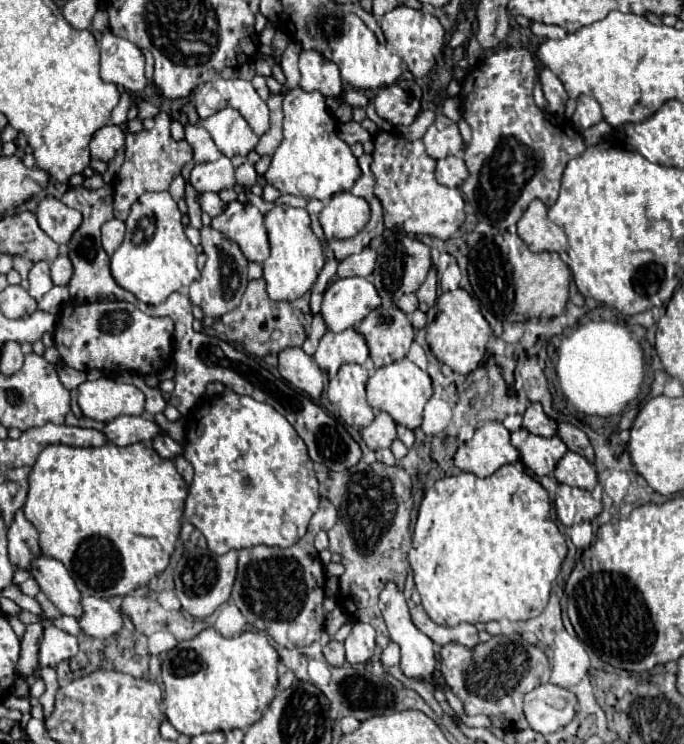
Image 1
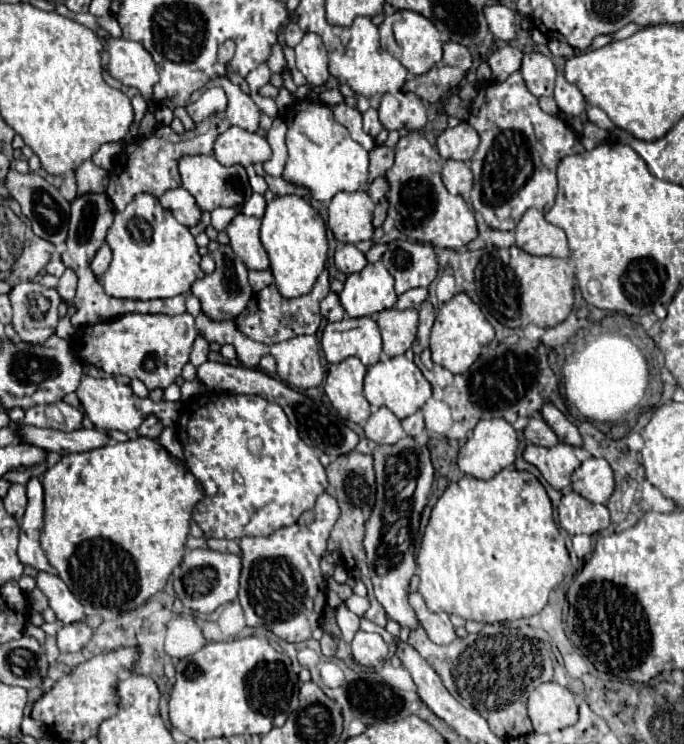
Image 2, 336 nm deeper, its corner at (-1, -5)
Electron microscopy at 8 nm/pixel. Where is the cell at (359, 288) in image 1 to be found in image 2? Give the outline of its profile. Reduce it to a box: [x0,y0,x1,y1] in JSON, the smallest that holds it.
[340,262,398,318]

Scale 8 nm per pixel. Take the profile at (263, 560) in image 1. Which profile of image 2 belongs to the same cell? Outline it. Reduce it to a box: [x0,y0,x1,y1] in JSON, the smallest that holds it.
[238,494,340,642]

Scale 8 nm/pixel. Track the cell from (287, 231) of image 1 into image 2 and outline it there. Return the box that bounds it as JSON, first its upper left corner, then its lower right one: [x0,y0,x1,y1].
[260,194,328,298]

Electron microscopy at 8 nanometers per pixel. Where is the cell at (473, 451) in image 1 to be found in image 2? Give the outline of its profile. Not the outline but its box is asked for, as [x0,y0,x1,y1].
[458,418,518,480]

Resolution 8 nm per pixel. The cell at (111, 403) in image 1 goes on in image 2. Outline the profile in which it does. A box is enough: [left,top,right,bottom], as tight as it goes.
[76,376,182,434]

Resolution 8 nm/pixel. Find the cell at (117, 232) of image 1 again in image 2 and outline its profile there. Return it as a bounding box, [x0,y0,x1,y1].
[90,244,112,278]

